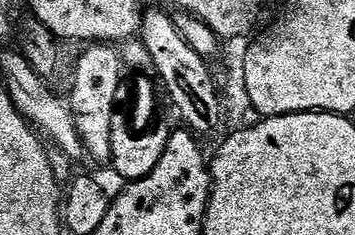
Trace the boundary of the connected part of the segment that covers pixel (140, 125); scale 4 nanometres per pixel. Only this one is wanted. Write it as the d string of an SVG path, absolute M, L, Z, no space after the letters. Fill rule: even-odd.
M147 72L144 78L135 82L131 91L124 93L121 98L122 105L129 109L116 108L113 112L113 152L109 163L127 182L136 182L139 178L147 178L153 168L157 168L157 160L167 147L167 141L173 129L173 123L167 119L169 99L167 91L163 89L163 82L154 73Z

